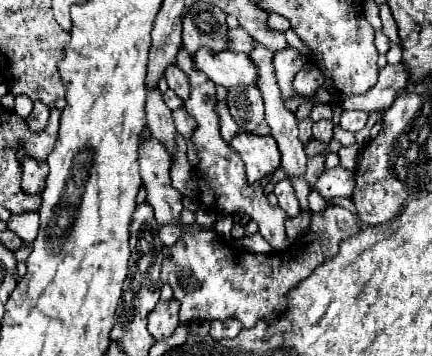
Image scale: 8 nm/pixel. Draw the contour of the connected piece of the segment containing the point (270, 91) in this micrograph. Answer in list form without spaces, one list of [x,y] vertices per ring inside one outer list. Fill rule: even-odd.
[[[256,43],[256,49],[252,49],[250,53],[252,57],[252,63],[256,65],[258,69],[258,81],[256,85],[260,87],[262,95],[264,95],[264,105],[266,105],[266,121],[272,129],[272,137],[276,139],[278,143],[278,149],[280,149],[280,155],[282,155],[282,167],[284,171],[288,173],[288,179],[294,179],[294,177],[302,177],[304,175],[304,169],[306,169],[306,153],[304,153],[304,147],[298,139],[298,125],[296,125],[296,117],[294,113],[290,113],[282,101],[282,91],[278,87],[278,81],[276,81],[276,71],[274,71],[274,65],[272,65],[272,57],[274,53],[270,49],[264,49],[264,45]]]

